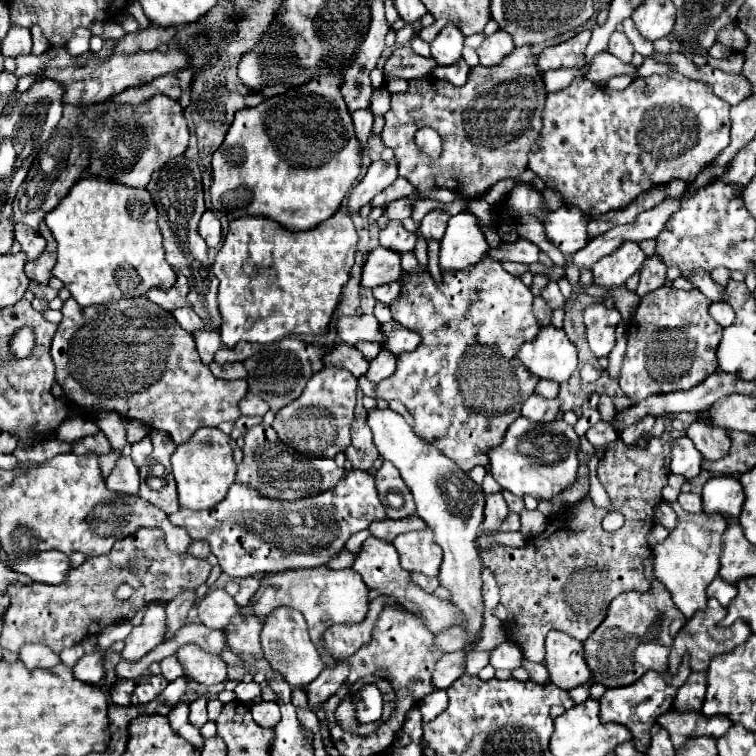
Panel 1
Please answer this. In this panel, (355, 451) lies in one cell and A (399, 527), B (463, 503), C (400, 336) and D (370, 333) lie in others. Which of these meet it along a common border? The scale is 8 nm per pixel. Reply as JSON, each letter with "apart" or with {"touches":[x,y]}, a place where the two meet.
{"A":"apart","B":{"touches":[372,437]},"C":"apart","D":"apart"}

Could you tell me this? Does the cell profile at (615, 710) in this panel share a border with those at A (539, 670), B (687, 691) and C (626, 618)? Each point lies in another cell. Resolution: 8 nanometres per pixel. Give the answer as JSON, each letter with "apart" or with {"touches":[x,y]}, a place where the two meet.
{"A":"apart","B":{"touches":[675,695]},"C":{"touches":[638,678]}}

